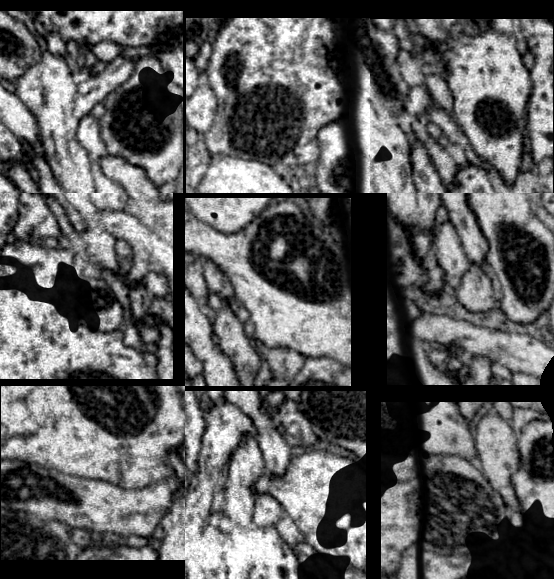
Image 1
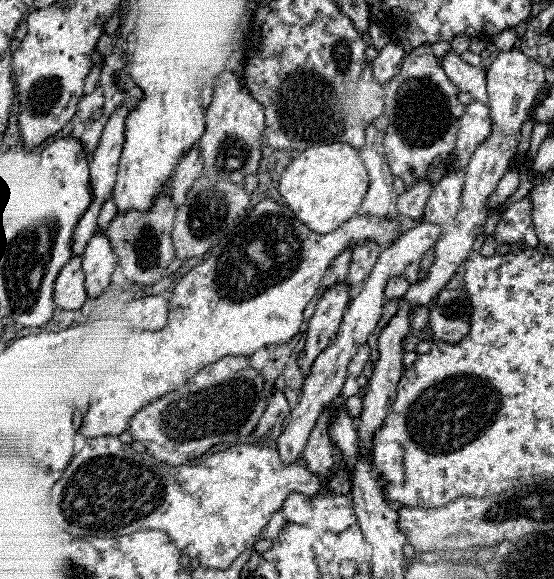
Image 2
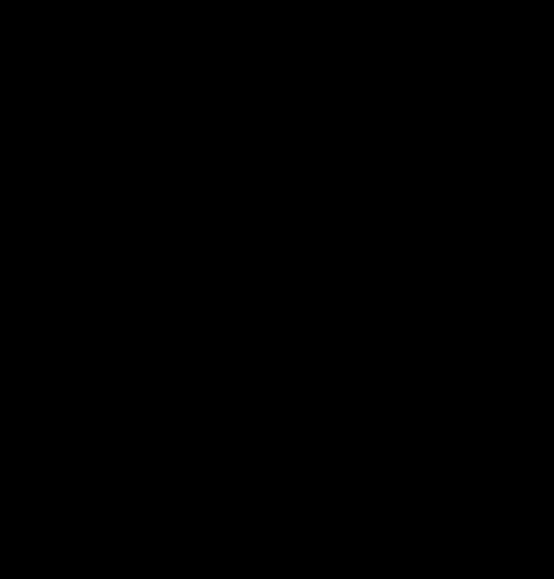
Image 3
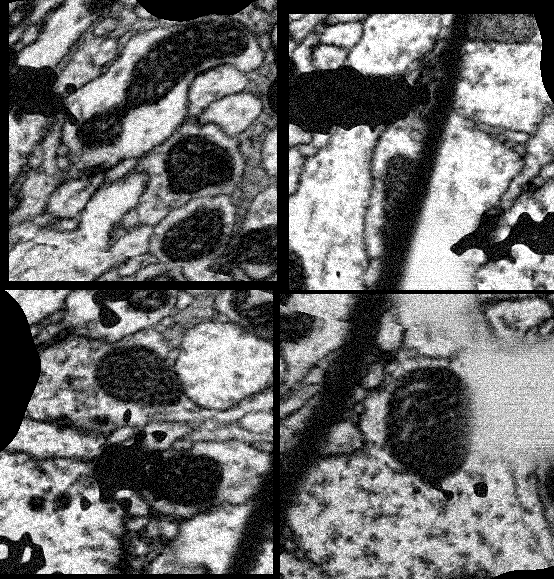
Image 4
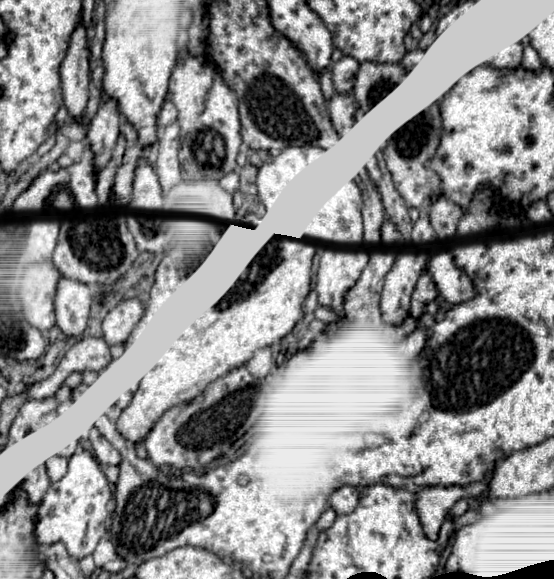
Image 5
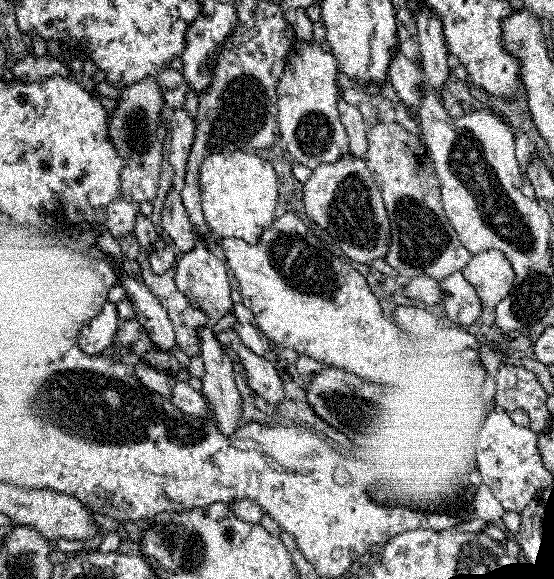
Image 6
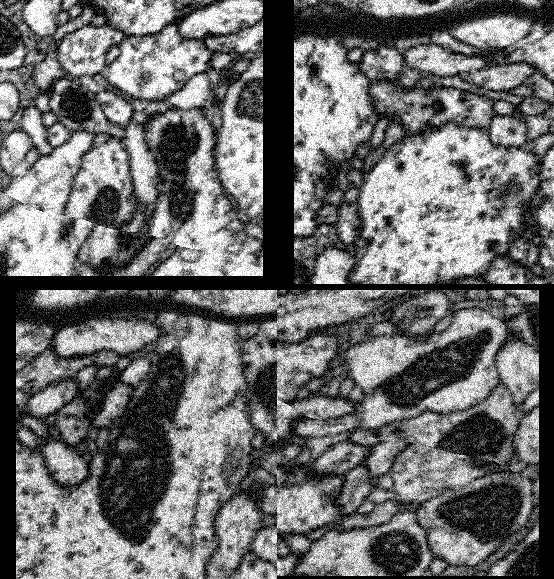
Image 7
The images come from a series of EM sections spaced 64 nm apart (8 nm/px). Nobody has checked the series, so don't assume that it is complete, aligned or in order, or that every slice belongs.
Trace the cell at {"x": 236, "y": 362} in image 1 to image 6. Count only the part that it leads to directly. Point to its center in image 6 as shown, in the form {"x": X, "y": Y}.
{"x": 200, "y": 275}

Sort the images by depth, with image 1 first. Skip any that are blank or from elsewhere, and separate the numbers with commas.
1, 2, 4, 5, 6, 7

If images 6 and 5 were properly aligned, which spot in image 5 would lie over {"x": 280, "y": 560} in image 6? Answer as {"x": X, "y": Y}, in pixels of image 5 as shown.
{"x": 325, "y": 554}

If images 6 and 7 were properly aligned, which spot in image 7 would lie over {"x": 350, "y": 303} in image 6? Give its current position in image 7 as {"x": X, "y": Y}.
{"x": 21, "y": 229}

